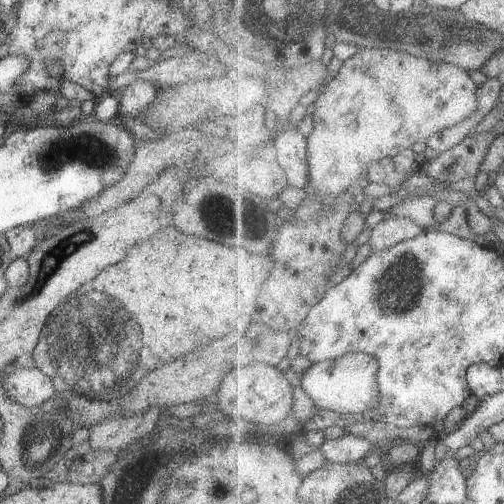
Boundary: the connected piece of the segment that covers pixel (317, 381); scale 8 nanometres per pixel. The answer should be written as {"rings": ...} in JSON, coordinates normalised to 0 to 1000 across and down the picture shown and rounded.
{"rings":[[[704,698],[702,702],[687,702],[687,710],[679,708],[671,710],[671,714],[631,716],[631,722],[623,722],[599,746],[599,762],[603,762],[603,774],[635,812],[671,813],[671,819],[688,823],[690,813],[687,810],[694,806],[694,794],[718,794],[718,817],[694,817],[696,823],[702,823],[720,819],[730,810],[746,812],[754,802],[754,732],[756,714],[750,714],[740,702]]]}

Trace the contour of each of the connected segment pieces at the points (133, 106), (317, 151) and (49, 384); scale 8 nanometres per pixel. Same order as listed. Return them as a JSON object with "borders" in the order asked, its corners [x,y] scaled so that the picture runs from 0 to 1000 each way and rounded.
{"borders":[[[[268,161],[250,167],[236,190],[238,222],[250,232],[276,234],[300,208],[313,179],[298,161]]],[[[718,97],[710,107],[681,125],[675,143],[645,171],[643,181],[633,187],[633,196],[615,220],[627,250],[623,254],[623,266],[615,270],[613,315],[617,335],[615,361],[607,377],[615,387],[629,383],[637,401],[647,411],[663,411],[673,401],[673,391],[685,381],[690,381],[702,367],[720,363],[728,333],[736,331],[742,323],[754,321],[770,312],[784,313],[806,296],[815,296],[821,286],[829,286],[829,282],[845,284],[861,266],[903,252],[927,234],[933,234],[950,216],[950,179],[954,171],[954,167],[948,167],[937,155],[933,139],[901,125],[855,121],[806,101],[788,101],[786,97]]],[[[63,724],[12,744],[6,764],[14,788],[48,810],[81,804],[113,780],[101,750]]]]}

